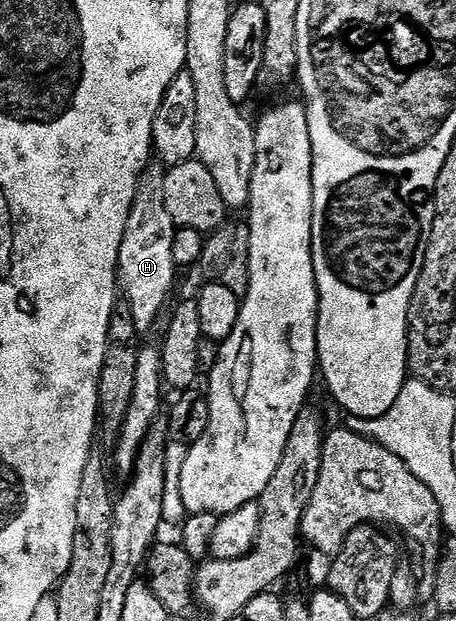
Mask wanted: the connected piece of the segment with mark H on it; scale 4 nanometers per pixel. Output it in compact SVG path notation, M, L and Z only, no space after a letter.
M142 179L117 255L119 284L123 289L123 300L129 303L127 316L138 333L147 331L156 322L157 315L173 288L175 269L171 258L171 242L174 231L172 220L163 206L160 183L156 179Z

